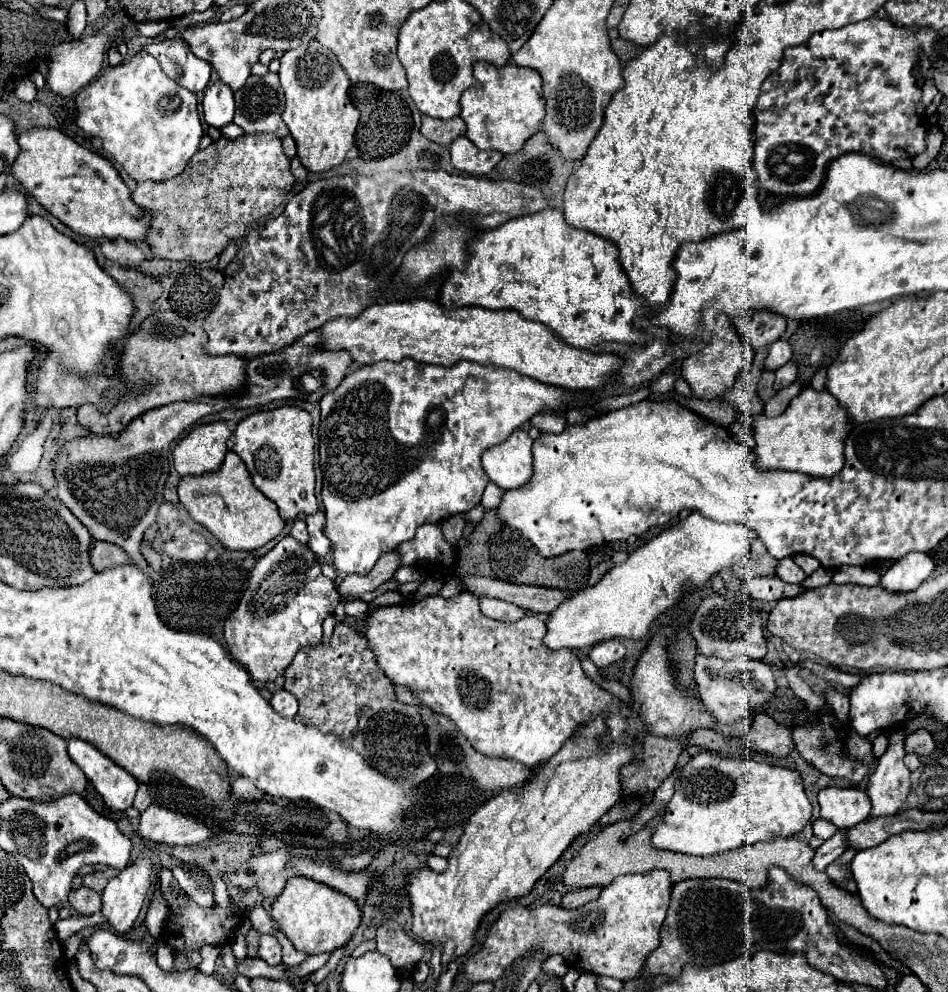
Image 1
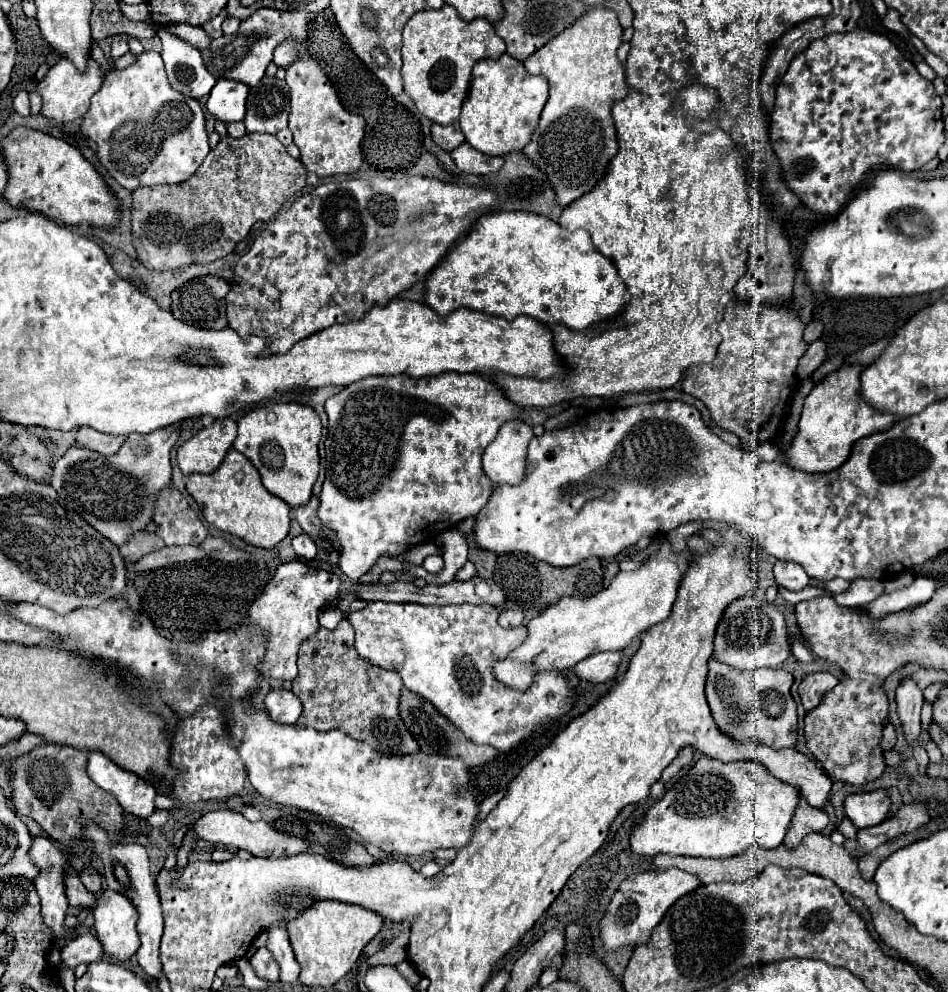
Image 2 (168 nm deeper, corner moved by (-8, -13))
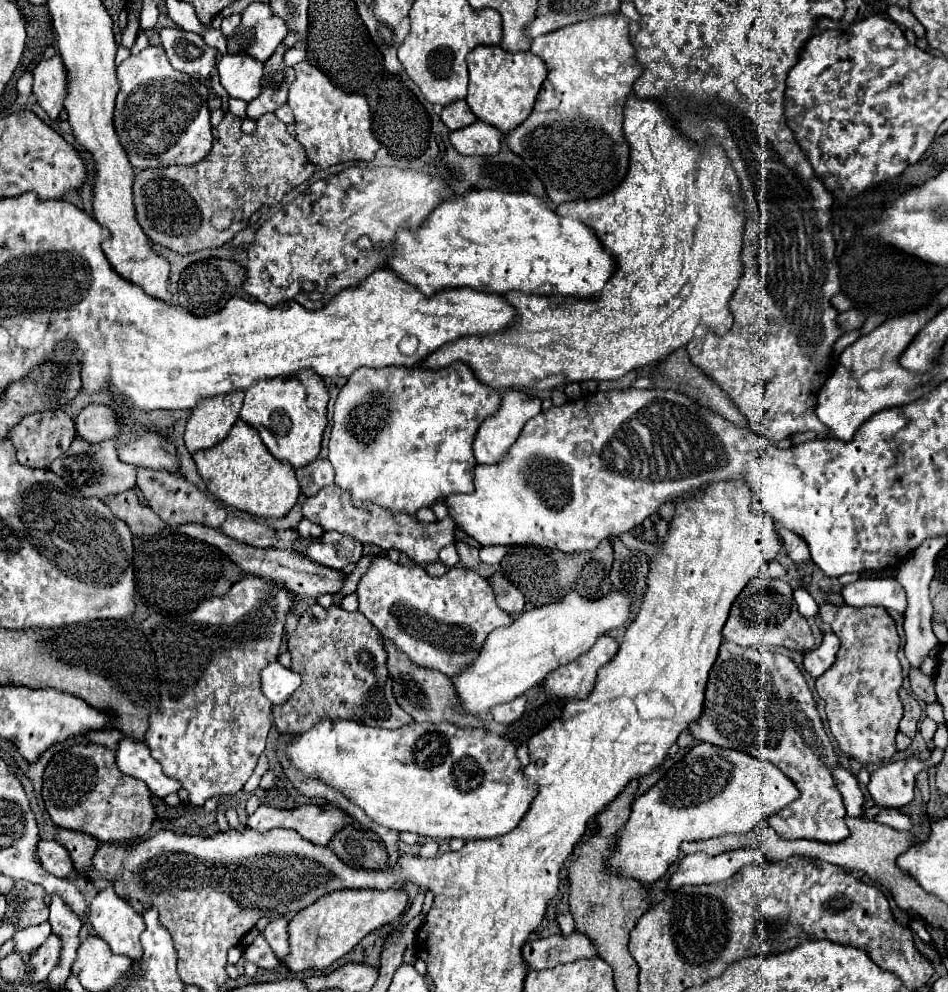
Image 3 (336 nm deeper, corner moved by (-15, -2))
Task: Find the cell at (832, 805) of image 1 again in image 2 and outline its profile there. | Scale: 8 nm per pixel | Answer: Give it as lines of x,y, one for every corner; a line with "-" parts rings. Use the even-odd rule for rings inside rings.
886,790
874,792
858,792
850,794
844,802
844,814
858,826
868,828
884,822
888,818
892,800

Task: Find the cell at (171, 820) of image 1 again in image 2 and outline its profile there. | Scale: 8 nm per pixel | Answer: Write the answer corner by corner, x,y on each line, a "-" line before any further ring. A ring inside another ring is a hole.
218,808
214,812
208,812
198,822
194,822
190,828
196,830
198,840
206,840
206,842
216,844
216,846
244,848
254,856
274,856
274,858
278,858
278,856
286,856
286,854
306,852
308,846
310,846
308,838
300,838
300,836
290,836
290,834
278,832
270,824
266,824
264,820
250,822
240,812
234,812
230,808

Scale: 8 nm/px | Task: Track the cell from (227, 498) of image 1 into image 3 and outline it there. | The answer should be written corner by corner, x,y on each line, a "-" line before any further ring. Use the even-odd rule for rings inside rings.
241,419
239,423
235,423
227,439
223,439
217,447
197,451
193,455
193,461
197,465
197,473
203,477
213,497
255,517
283,519
295,507
301,495
295,471
291,471
287,463
279,463
267,451
267,447
263,447
257,431
253,427
247,427

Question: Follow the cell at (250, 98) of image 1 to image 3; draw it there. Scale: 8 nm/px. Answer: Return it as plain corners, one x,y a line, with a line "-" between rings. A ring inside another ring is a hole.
279,45
277,53
265,63
261,77
261,93
253,101
249,101
247,107
249,119
259,119
265,113
273,113
287,103
289,87
295,81
295,71
283,63
283,53
285,47

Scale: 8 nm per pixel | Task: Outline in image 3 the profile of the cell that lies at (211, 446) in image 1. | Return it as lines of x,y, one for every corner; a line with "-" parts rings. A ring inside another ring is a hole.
233,391
231,395
219,399
207,399
203,407
197,407
185,429
185,445
189,453
215,447
221,443
239,419
243,407
243,391

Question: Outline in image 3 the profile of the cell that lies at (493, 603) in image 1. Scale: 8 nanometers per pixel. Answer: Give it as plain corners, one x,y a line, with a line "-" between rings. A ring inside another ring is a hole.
495,573
493,577
487,579
493,587
495,587
495,595
499,599
499,607
509,613
509,615
519,615
525,609
525,599
519,593
519,589
515,585
511,585
507,579
503,579
499,573

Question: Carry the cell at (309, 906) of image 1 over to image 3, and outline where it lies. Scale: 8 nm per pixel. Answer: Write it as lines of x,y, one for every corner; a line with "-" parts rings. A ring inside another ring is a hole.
341,889
323,895
311,907
299,911
289,923
291,953
285,965
291,971
327,969
337,959
345,957
365,935
377,927
397,919
407,907
407,893
401,889
375,891
375,889

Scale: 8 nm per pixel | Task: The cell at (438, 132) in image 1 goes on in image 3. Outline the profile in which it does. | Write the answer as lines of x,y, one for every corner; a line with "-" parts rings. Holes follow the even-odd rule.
455,101
455,103
451,103
451,105
447,105
447,107
443,109
441,121
443,121
451,131
455,131
455,129
463,129
463,127
475,123
477,117
471,113
471,109
467,107
465,101

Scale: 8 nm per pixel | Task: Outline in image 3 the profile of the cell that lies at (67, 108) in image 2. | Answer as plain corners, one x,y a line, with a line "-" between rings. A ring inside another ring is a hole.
55,55
53,59
43,59
35,67
33,77
35,77
33,93
37,97
37,103
45,109
45,113
51,119
57,119
65,107
63,103
65,103
67,85
69,85
63,59
59,55

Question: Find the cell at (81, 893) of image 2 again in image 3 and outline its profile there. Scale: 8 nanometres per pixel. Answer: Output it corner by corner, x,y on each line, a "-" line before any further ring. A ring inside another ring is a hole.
41,841
39,843
39,861
55,877
71,879
75,875
73,861
71,861
67,849
59,841

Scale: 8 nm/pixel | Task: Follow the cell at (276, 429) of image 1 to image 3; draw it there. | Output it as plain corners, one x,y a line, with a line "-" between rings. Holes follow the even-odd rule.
307,371
307,375
295,375
295,379
255,383
255,387
245,393
241,419
249,427
255,427
275,459
289,463
297,471
319,457
323,431
327,427
327,401
329,395
325,391
323,379

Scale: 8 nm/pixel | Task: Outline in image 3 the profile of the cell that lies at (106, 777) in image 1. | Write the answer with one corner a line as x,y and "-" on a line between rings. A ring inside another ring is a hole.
123,737
115,749
115,763
123,775
143,781
155,797
163,799
181,789
179,781
163,775
161,765
151,757
149,747
143,741

